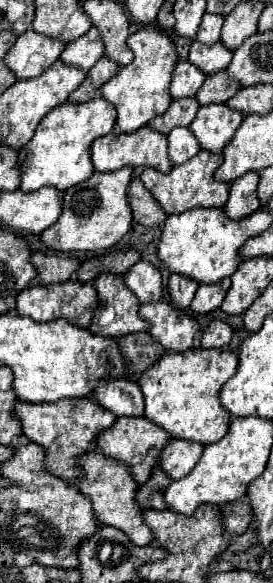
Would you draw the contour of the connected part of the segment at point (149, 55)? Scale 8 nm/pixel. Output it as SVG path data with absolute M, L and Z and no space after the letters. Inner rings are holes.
M156 26L142 28L128 38L128 46L134 52L134 62L122 66L116 78L110 78L102 88L102 96L116 106L118 122L116 130L120 132L136 132L138 128L146 126L152 118L164 114L172 102L170 96L170 82L172 72L178 62L176 44L164 30L156 30Z

